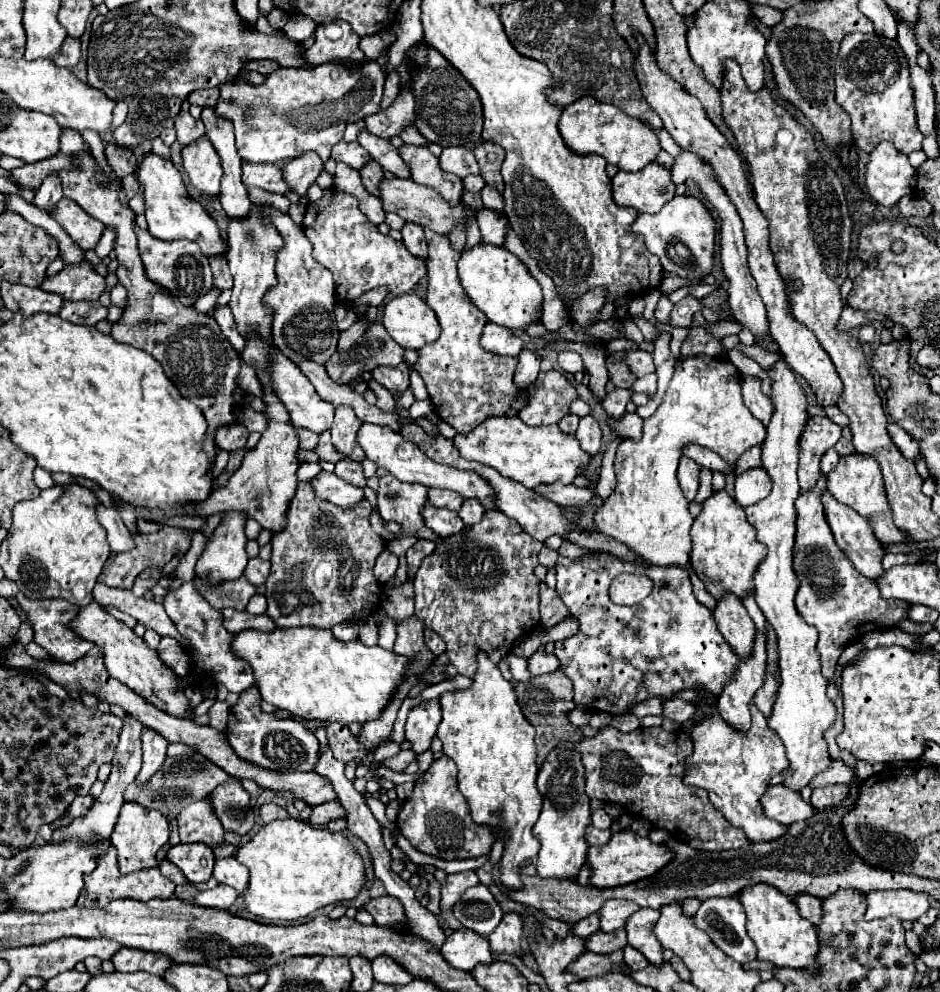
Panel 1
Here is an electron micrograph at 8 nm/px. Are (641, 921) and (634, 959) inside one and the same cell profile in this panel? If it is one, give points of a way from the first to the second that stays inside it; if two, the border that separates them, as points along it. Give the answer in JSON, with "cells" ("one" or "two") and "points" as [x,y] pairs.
{"cells":"two","points":[[628,944],[632,948],[639,950],[644,955],[644,958],[646,958],[646,960],[650,964]]}

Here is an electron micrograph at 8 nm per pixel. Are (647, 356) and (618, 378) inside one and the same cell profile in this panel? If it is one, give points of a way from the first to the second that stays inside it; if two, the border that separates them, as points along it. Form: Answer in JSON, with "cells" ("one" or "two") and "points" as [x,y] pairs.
{"cells":"two","points":[[624,352],[622,362],[627,364],[633,375],[636,375],[638,378]]}

